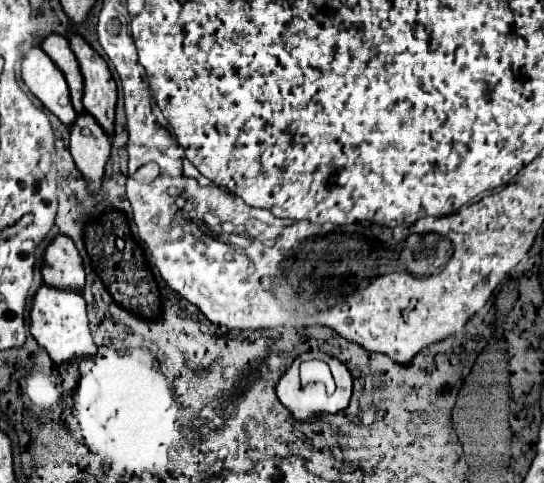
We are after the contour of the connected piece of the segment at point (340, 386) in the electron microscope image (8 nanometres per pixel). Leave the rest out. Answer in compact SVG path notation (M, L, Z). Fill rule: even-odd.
M309 350L309 352L303 352L299 358L295 358L293 364L287 368L287 372L281 376L281 380L279 380L279 384L277 384L277 396L279 396L281 404L287 406L287 408L293 412L295 420L303 420L303 422L313 422L313 420L317 418L317 414L321 414L321 412L337 414L337 412L345 410L347 404L349 404L351 392L353 392L353 380L351 380L351 372L347 370L347 366L345 366L341 360L335 360L333 356L327 356L325 352L311 352L311 350ZM321 354L323 354L323 358L329 362L331 372L333 372L333 378L335 378L335 384L337 384L337 390L335 390L331 396L325 394L325 388L319 386L319 384L311 384L311 386L301 386L301 384L297 384L297 374L299 374L299 364L301 364L301 360L321 358Z

